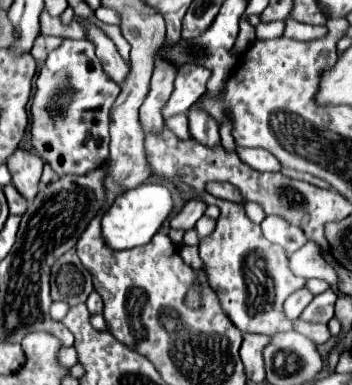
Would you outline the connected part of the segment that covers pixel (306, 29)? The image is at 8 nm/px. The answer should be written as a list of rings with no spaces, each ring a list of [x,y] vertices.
[[[286,19],[284,23],[284,35],[286,37],[292,37],[292,39],[298,39],[298,41],[312,41],[312,39],[320,39],[328,33],[326,27],[320,27],[320,25],[306,25],[306,23],[300,23],[296,19]]]

